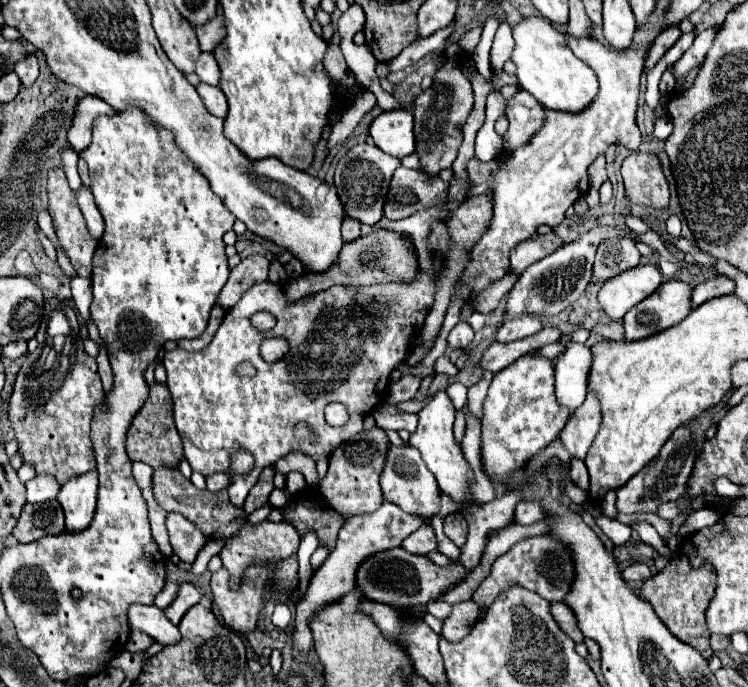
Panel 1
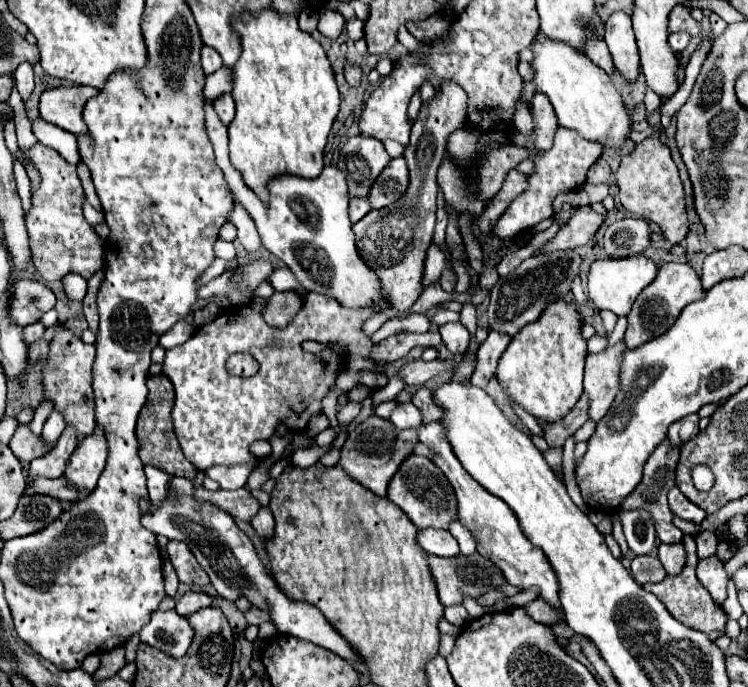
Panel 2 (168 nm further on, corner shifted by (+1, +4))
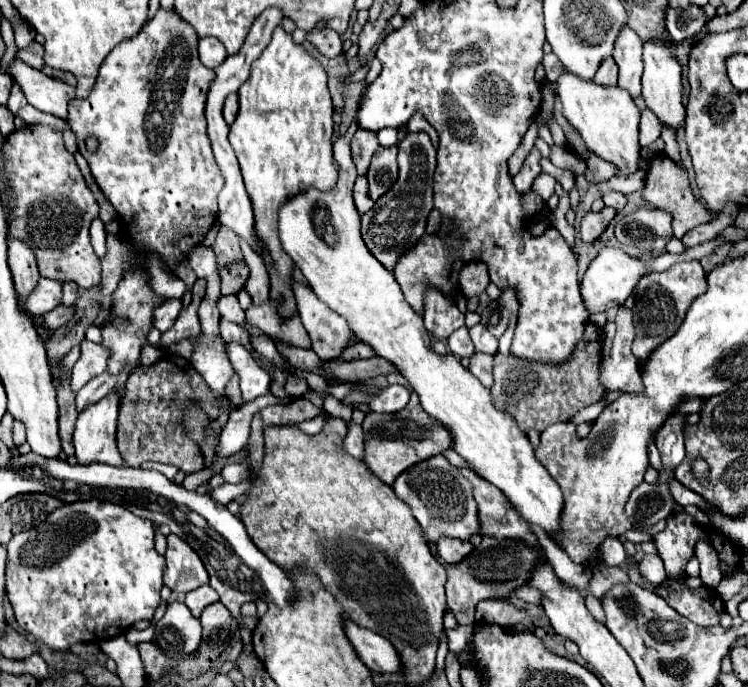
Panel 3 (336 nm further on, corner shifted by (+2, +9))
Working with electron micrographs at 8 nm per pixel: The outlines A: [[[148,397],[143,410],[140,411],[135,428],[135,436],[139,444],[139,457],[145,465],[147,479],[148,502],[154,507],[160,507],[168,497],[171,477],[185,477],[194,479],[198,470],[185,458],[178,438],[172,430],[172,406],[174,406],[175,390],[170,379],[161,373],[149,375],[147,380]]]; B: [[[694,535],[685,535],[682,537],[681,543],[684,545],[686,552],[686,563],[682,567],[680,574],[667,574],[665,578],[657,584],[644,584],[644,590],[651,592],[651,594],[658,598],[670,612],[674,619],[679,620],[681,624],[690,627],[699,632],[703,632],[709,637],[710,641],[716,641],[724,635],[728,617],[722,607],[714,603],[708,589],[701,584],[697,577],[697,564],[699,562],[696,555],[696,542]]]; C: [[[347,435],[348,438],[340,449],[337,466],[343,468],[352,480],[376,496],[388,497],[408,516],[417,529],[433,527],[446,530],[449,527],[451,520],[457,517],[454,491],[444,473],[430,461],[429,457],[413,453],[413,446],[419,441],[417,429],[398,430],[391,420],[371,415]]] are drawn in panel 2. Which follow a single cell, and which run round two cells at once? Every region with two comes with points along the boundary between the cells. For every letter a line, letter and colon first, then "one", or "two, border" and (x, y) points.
A: two, border (145, 465), (149, 464), (159, 467), (170, 477)
B: one
C: two, border (412, 453), (398, 465), (397, 470), (388, 480), (386, 486), (387, 496)

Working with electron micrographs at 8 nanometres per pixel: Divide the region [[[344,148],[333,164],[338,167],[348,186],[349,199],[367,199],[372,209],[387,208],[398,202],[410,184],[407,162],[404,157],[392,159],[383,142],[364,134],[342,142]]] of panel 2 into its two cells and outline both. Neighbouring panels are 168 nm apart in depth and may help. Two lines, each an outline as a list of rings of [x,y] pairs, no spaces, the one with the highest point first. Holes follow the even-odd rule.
[[[361,133],[342,144],[344,148],[333,164],[345,176],[349,199],[367,199],[374,182],[392,157],[383,142]]]
[[[394,158],[374,182],[367,200],[372,209],[387,208],[406,194],[409,184],[409,171],[405,158]]]

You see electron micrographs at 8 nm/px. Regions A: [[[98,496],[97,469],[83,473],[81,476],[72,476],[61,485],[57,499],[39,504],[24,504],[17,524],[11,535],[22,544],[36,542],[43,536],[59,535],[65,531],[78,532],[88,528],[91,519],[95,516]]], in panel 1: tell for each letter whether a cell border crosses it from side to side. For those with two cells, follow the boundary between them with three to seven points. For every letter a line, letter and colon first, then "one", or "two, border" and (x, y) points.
A: two, border (57, 499), (63, 511), (66, 530)

